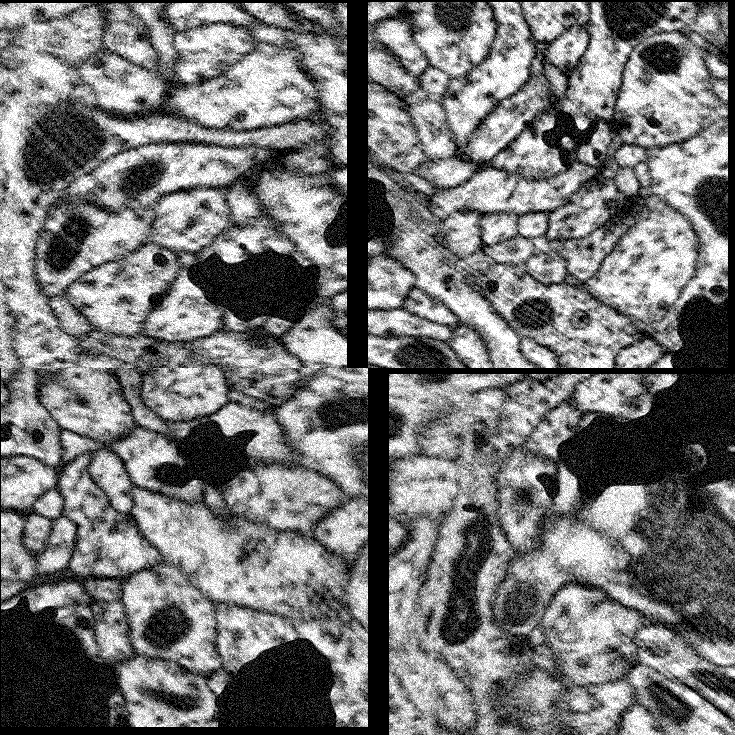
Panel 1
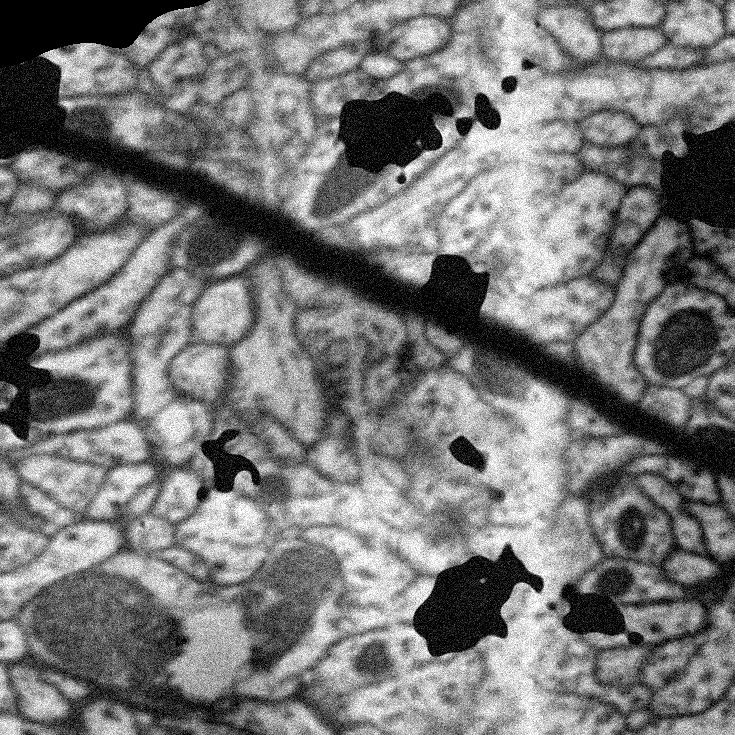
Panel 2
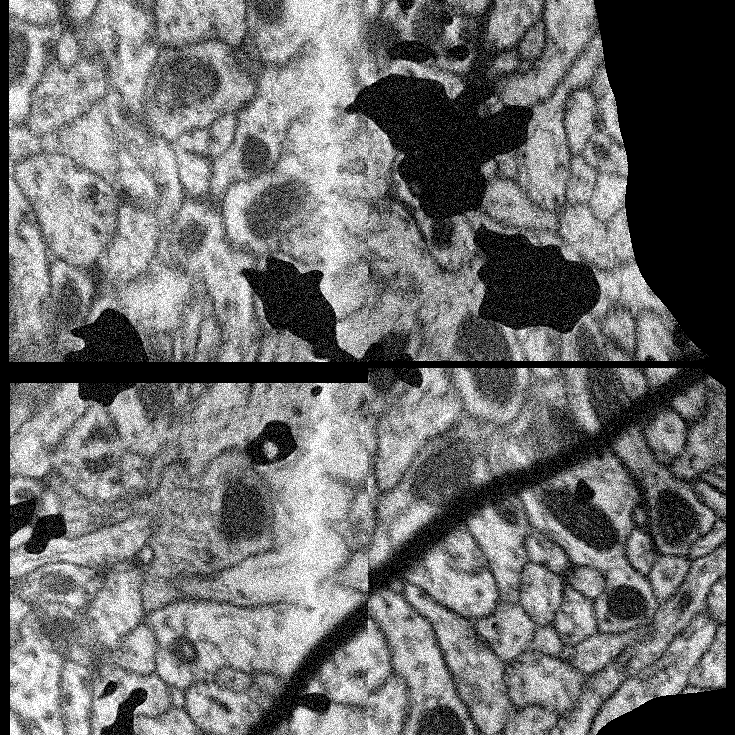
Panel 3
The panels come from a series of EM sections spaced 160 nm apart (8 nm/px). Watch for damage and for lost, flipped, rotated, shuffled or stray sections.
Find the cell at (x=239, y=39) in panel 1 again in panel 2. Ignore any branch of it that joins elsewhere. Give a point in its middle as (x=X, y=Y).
(x=201, y=372)

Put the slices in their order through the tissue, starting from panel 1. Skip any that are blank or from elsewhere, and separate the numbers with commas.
1, 2, 3

